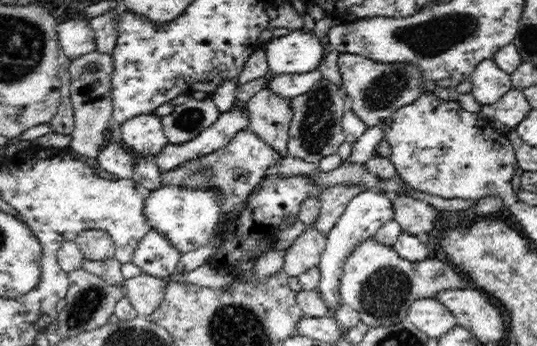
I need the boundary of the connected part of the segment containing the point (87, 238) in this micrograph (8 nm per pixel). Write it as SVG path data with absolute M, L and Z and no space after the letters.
M85 230L76 235L74 242L83 252L83 256L91 261L115 258L115 242L113 242L109 232Z

